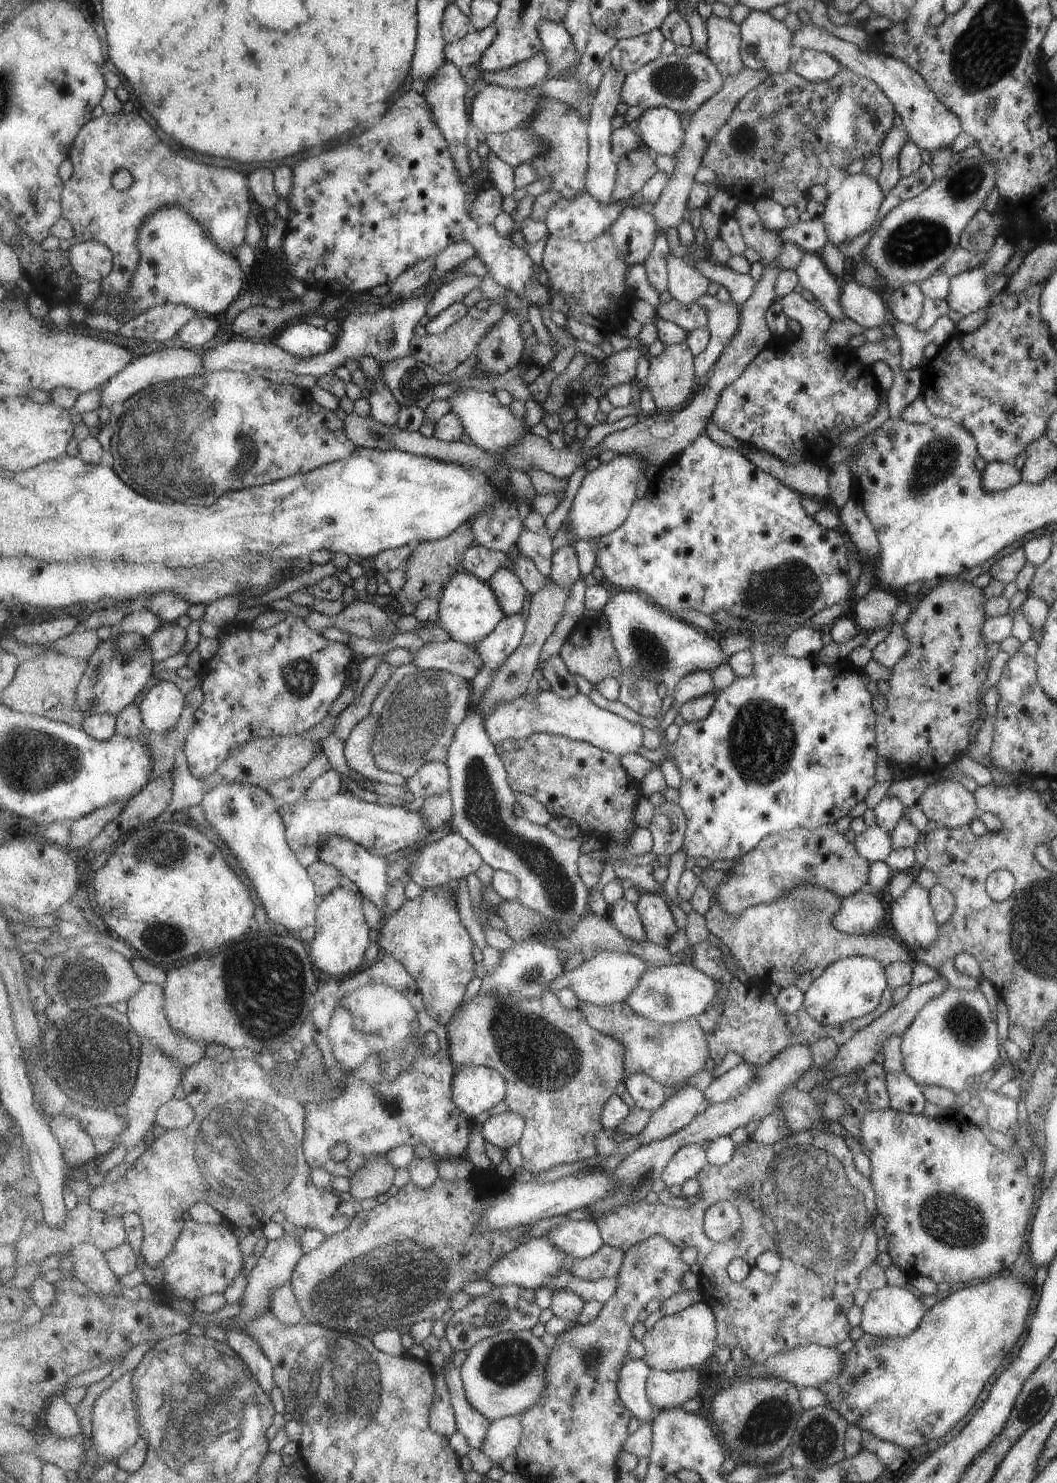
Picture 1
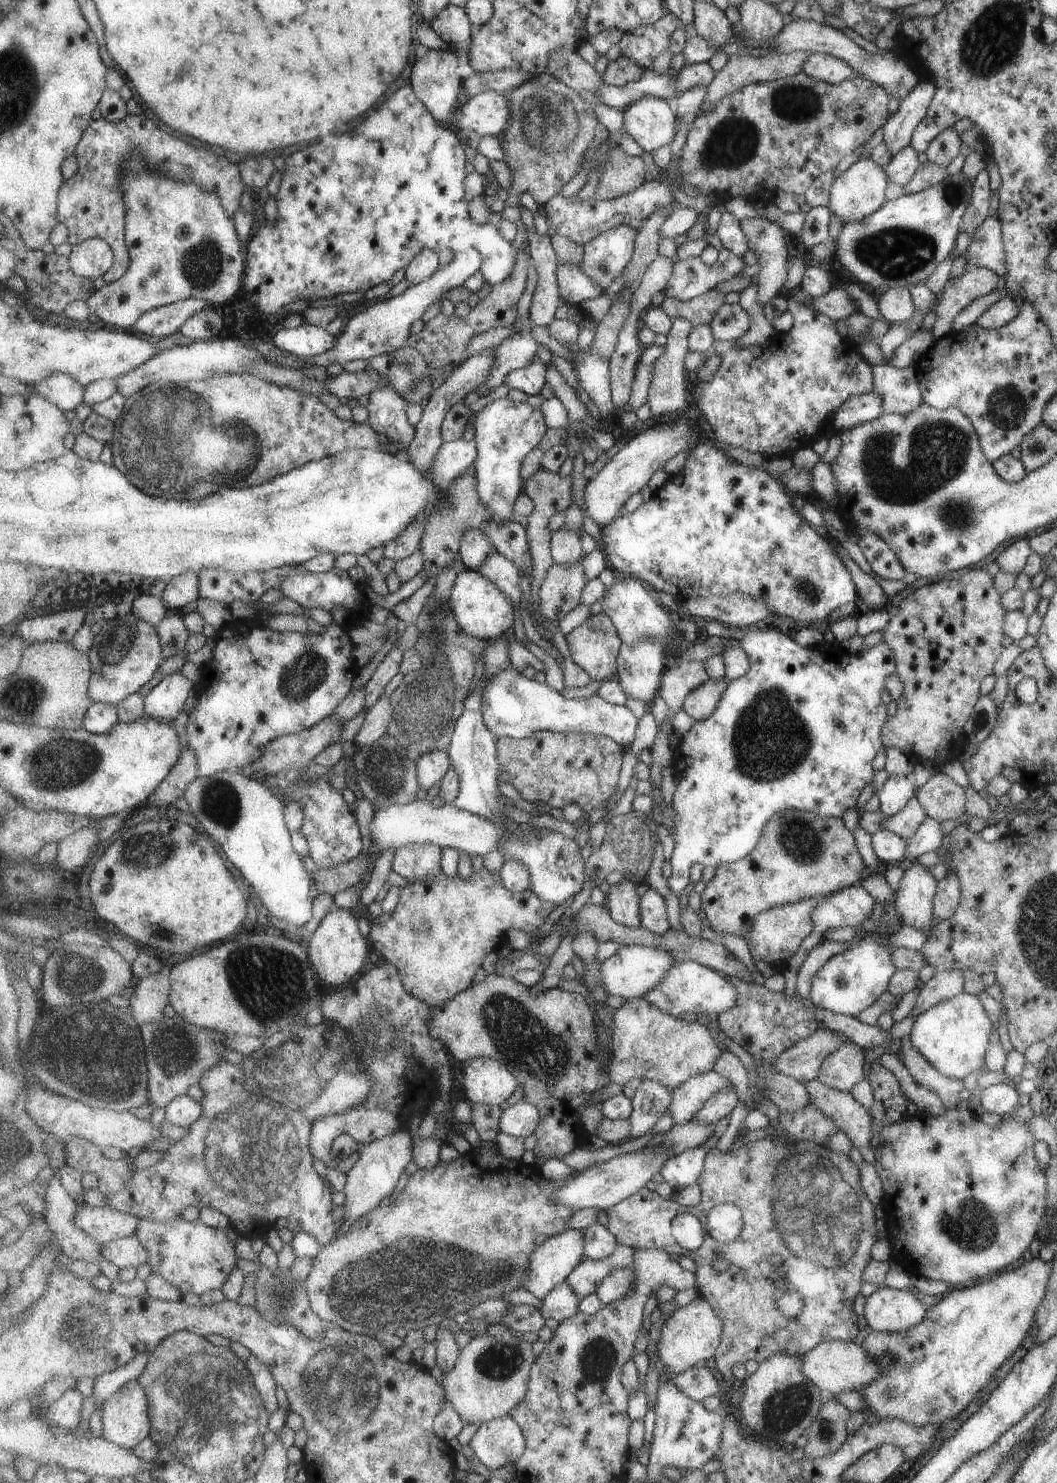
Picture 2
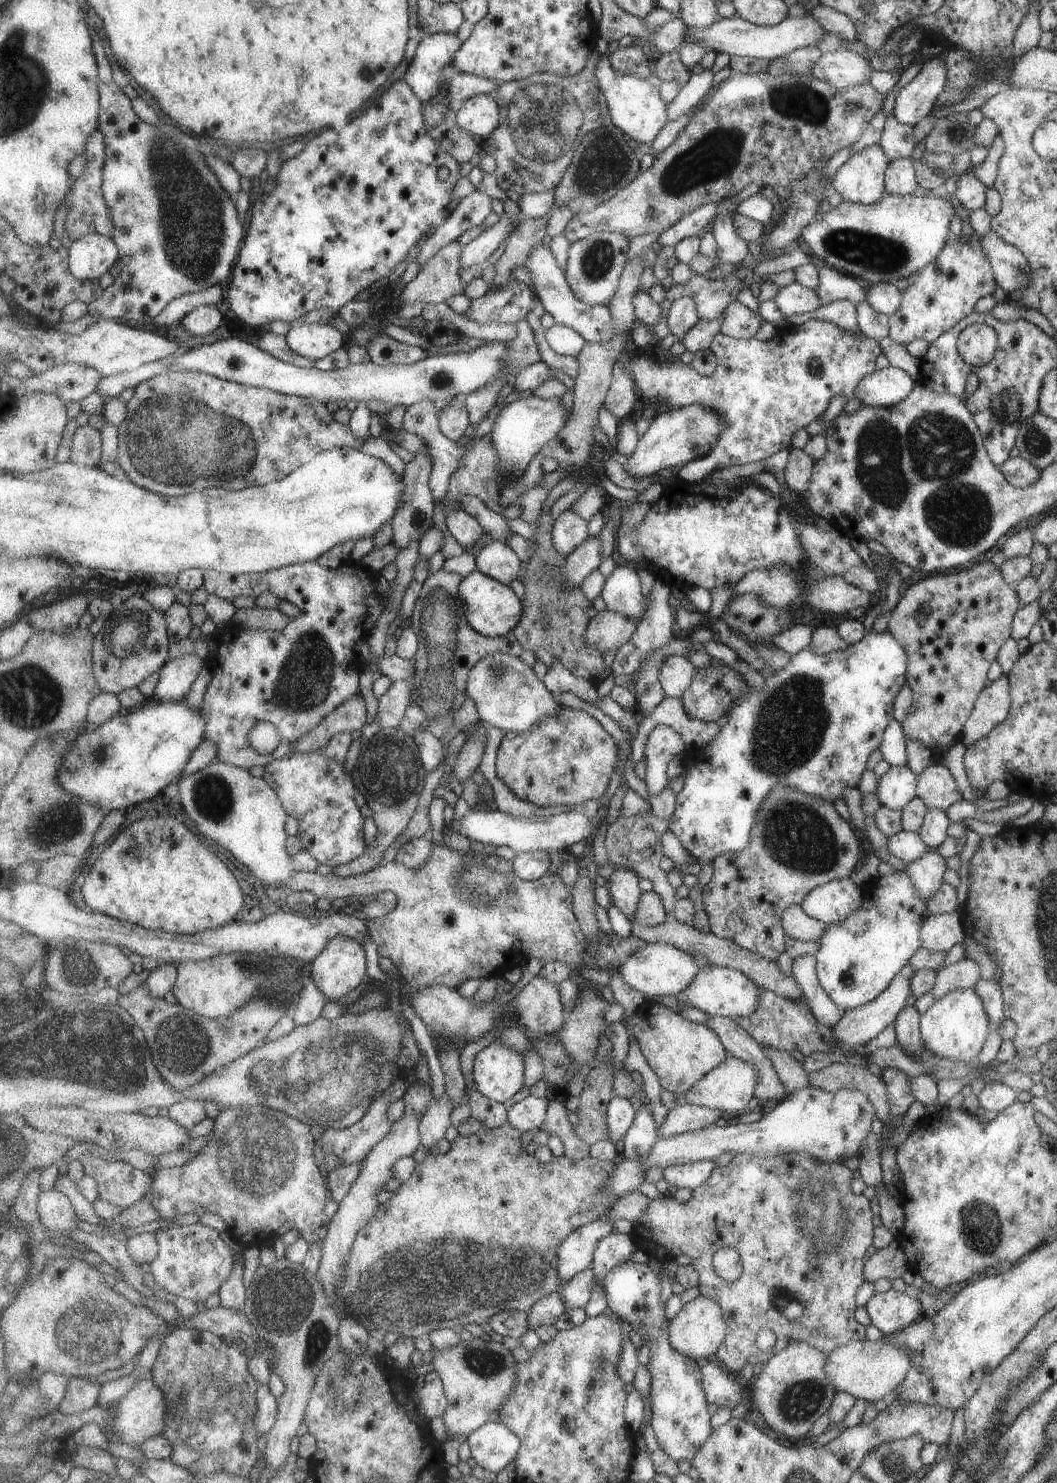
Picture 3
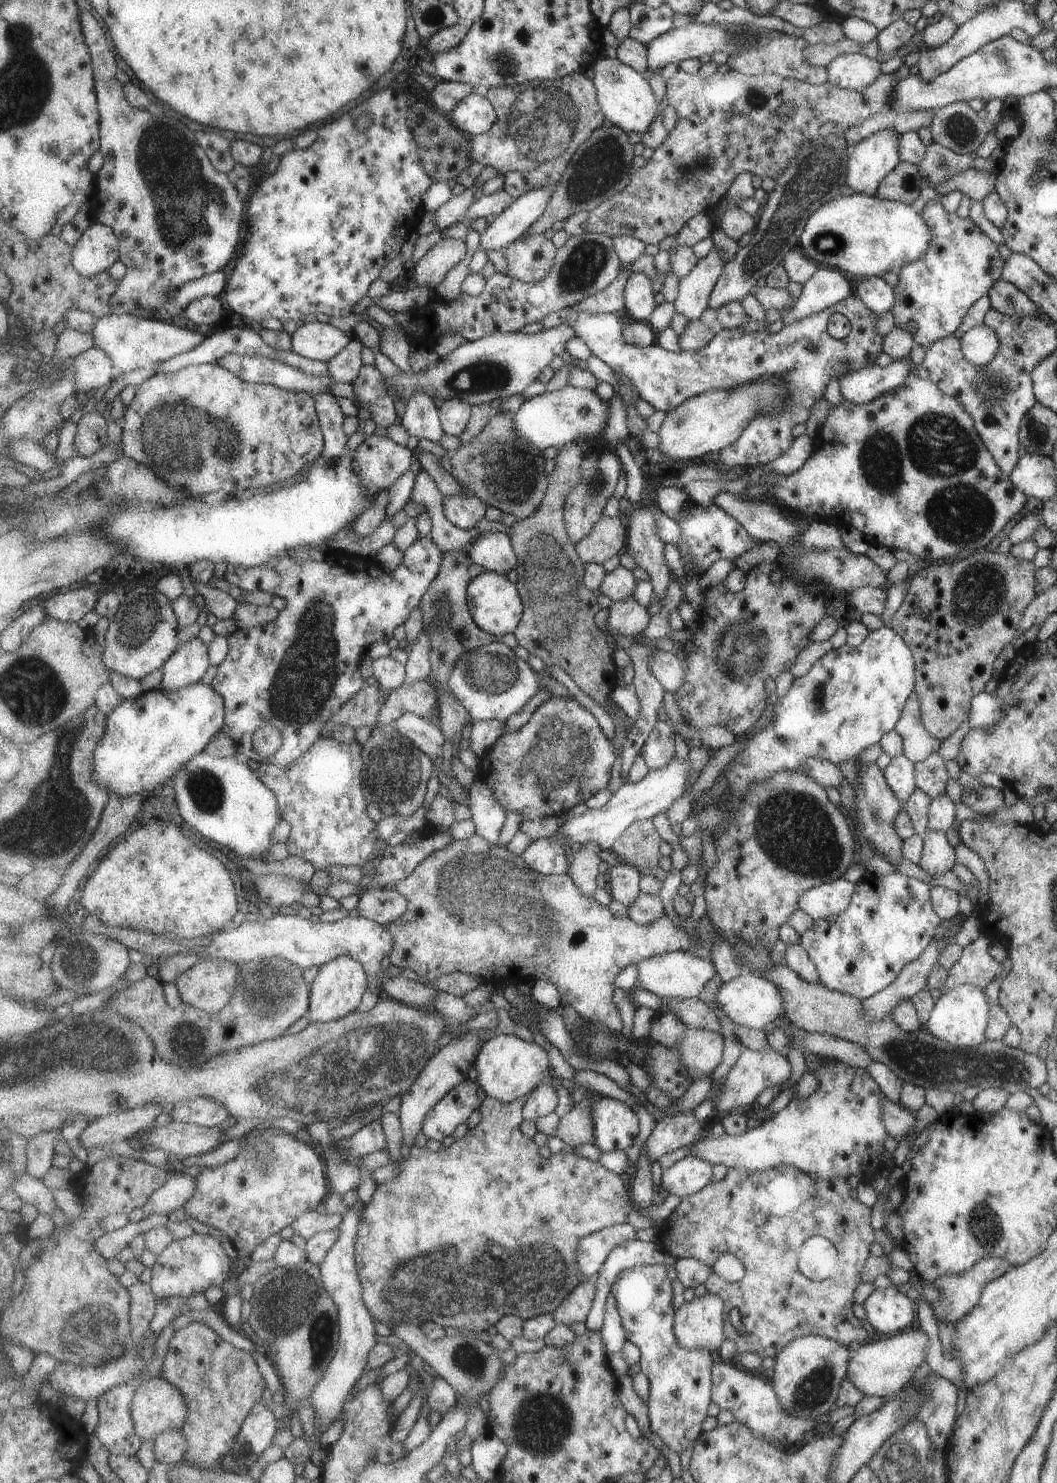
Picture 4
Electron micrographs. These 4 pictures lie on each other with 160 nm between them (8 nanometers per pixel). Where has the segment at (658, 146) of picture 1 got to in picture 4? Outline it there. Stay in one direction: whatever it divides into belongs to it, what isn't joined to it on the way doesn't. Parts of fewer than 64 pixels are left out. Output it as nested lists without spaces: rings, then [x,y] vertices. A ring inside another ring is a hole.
[[[601,56],[595,64],[593,79],[598,92],[598,101],[607,120],[627,132],[640,132],[643,136],[651,123],[657,118],[659,104],[654,88],[643,73],[621,62],[621,59]]]

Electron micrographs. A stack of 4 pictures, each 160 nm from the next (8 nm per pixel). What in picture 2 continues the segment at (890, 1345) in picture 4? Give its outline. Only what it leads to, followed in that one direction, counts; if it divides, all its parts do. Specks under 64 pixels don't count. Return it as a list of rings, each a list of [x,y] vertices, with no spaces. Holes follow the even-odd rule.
[[[823,1341],[822,1344],[817,1344],[813,1349],[802,1354],[801,1358],[802,1373],[817,1385],[824,1395],[829,1396],[857,1391],[862,1386],[869,1385],[879,1376],[879,1373],[882,1373],[882,1367],[861,1345],[854,1344],[853,1341]]]

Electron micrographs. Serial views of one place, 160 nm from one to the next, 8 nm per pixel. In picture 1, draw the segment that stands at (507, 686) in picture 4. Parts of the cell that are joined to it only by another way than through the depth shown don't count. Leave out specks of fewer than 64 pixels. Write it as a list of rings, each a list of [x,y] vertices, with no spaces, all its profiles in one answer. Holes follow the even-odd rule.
[[[551,688],[524,694],[515,700],[501,703],[486,718],[486,729],[497,745],[505,739],[526,739],[535,733],[551,733],[578,741],[589,741],[613,754],[638,753],[643,748],[645,732],[639,723],[631,722],[619,714],[599,708],[588,695],[577,693],[573,698],[560,697]]]

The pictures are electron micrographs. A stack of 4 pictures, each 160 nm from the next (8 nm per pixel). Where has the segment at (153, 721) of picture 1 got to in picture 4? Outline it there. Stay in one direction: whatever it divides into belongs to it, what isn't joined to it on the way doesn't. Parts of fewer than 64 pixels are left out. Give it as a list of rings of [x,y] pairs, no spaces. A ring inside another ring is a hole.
[[[195,637],[182,643],[163,666],[162,685],[168,692],[198,683],[209,670],[209,645]]]

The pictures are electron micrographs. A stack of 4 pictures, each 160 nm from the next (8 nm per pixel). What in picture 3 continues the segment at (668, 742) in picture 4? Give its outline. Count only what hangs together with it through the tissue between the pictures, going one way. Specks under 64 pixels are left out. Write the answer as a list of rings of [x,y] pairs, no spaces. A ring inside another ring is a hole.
[[[659,725],[651,731],[645,745],[645,757],[648,762],[648,773],[645,778],[650,795],[663,792],[670,784],[667,776],[669,762],[682,754],[687,744],[681,734],[670,726]]]

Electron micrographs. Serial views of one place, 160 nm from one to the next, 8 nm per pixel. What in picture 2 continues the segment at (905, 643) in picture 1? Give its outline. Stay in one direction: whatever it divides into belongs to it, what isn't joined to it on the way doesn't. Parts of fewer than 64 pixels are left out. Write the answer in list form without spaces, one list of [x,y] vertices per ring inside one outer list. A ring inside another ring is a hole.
[[[750,628],[749,632],[742,637],[738,637],[739,642],[745,652],[749,655],[751,661],[750,671],[745,676],[737,677],[730,681],[730,685],[724,692],[723,698],[717,707],[717,710],[704,721],[697,721],[689,732],[680,737],[679,764],[677,764],[677,776],[680,778],[677,792],[674,796],[672,805],[676,810],[674,821],[676,822],[676,831],[673,834],[675,847],[671,855],[672,875],[668,878],[671,890],[679,896],[684,893],[689,882],[691,866],[701,863],[704,866],[719,866],[719,864],[734,863],[748,854],[751,854],[758,842],[763,838],[766,824],[783,809],[804,810],[820,817],[839,817],[847,809],[855,808],[857,796],[861,788],[865,786],[867,780],[873,776],[871,760],[875,752],[882,745],[882,724],[885,720],[885,704],[881,702],[881,693],[885,694],[886,678],[895,673],[896,657],[890,650],[890,646],[881,639],[877,644],[869,649],[863,649],[856,654],[841,654],[841,662],[827,658],[825,652],[815,650],[815,648],[803,648],[789,639],[783,633],[775,629],[755,629]]]

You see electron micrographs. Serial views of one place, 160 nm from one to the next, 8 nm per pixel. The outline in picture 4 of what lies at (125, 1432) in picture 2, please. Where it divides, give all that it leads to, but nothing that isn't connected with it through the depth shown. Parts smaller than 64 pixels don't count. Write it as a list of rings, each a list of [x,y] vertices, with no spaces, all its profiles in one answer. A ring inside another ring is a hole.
[[[153,1377],[138,1385],[132,1404],[132,1415],[136,1422],[136,1431],[143,1440],[155,1440],[167,1429],[182,1429],[190,1413],[187,1399],[174,1384],[163,1377]]]

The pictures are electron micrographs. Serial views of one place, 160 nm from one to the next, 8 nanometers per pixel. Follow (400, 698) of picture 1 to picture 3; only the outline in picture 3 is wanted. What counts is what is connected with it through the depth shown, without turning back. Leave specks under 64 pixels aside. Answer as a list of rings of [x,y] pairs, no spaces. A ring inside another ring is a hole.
[[[443,568],[433,572],[425,581],[422,588],[422,596],[414,608],[416,618],[414,619],[415,633],[419,637],[419,648],[415,659],[415,678],[413,678],[414,692],[411,695],[411,704],[406,710],[405,718],[399,728],[407,734],[413,735],[423,729],[431,729],[433,734],[439,738],[454,725],[455,713],[463,706],[468,694],[468,676],[471,669],[489,653],[501,651],[518,657],[523,652],[523,645],[511,631],[509,634],[500,637],[488,637],[478,633],[467,620],[466,611],[459,598],[460,584],[465,577],[463,575],[449,572]]]

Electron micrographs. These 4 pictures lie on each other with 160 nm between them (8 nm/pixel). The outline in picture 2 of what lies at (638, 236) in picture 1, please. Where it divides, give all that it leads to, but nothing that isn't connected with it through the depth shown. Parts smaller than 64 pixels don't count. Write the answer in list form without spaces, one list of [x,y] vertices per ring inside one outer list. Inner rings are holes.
[[[628,224],[607,230],[585,245],[585,257],[579,269],[607,290],[634,257],[638,234],[639,231]]]

